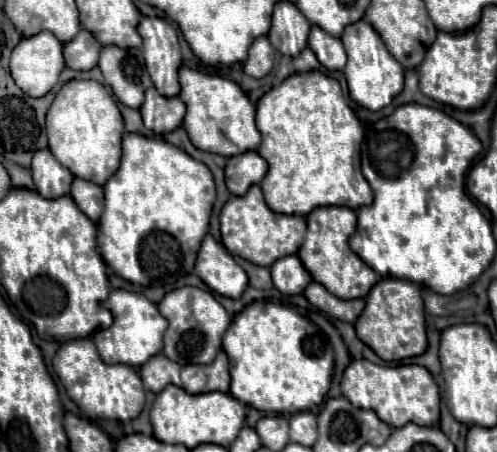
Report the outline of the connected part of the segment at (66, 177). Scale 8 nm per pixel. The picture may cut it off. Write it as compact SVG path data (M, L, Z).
M38 150L32 158L32 178L36 190L42 198L54 200L70 194L70 184L74 180L72 172L56 162L50 150Z

